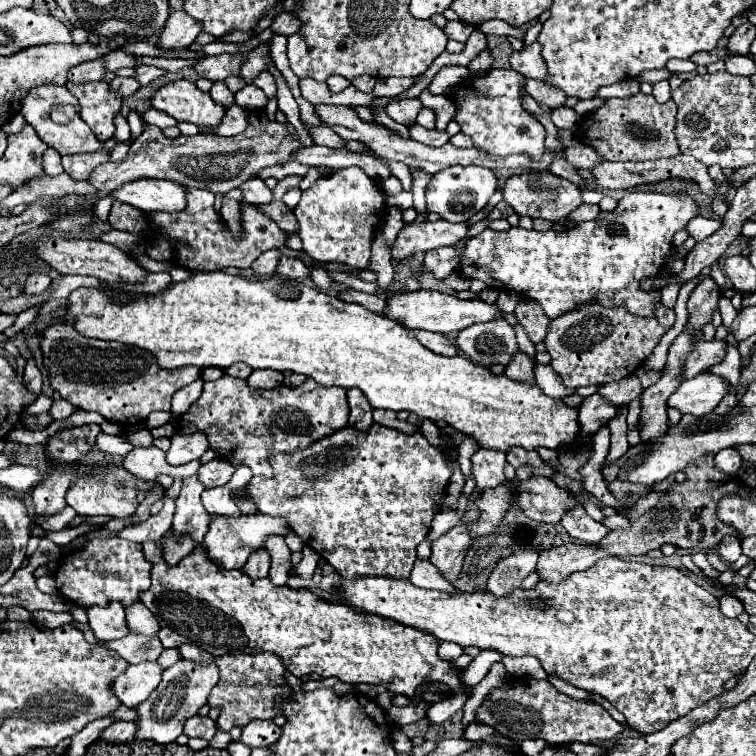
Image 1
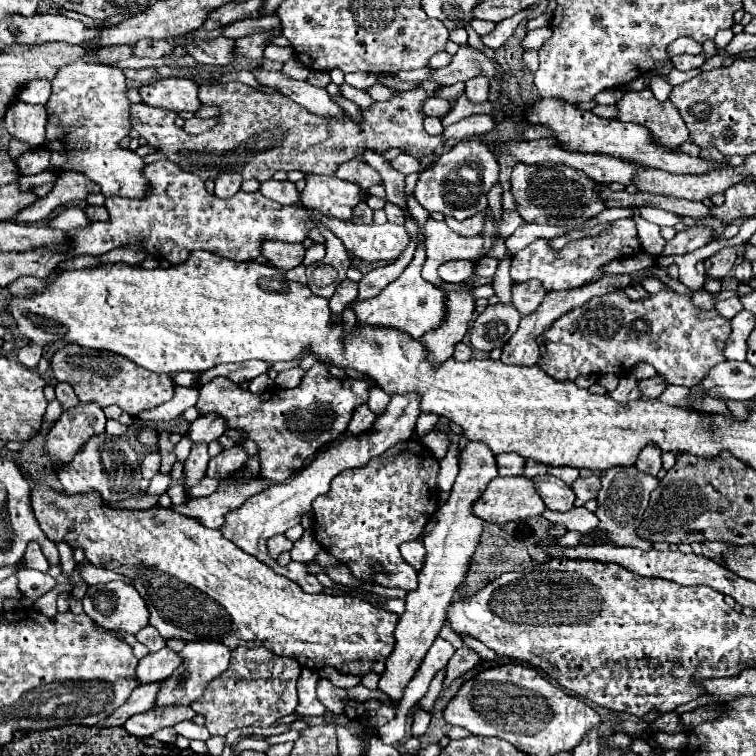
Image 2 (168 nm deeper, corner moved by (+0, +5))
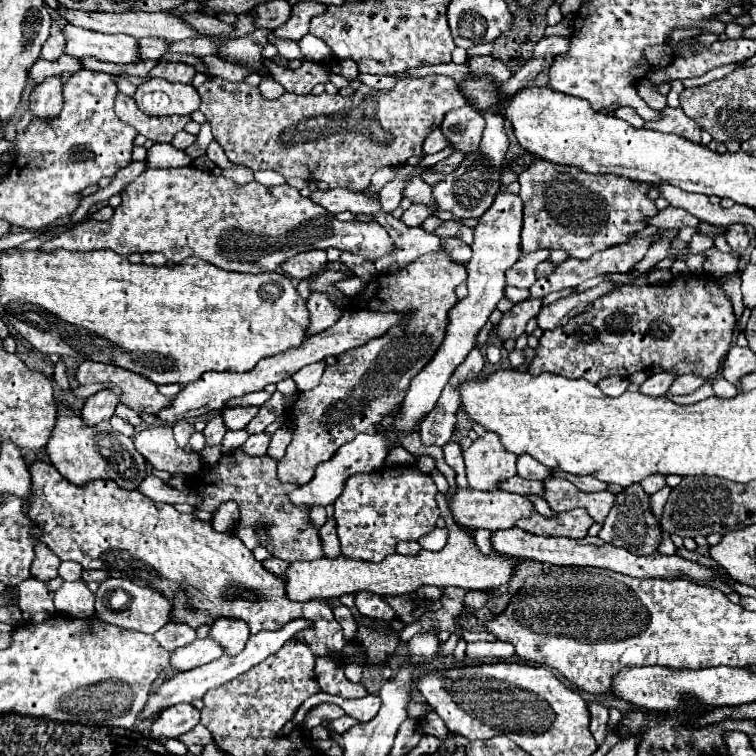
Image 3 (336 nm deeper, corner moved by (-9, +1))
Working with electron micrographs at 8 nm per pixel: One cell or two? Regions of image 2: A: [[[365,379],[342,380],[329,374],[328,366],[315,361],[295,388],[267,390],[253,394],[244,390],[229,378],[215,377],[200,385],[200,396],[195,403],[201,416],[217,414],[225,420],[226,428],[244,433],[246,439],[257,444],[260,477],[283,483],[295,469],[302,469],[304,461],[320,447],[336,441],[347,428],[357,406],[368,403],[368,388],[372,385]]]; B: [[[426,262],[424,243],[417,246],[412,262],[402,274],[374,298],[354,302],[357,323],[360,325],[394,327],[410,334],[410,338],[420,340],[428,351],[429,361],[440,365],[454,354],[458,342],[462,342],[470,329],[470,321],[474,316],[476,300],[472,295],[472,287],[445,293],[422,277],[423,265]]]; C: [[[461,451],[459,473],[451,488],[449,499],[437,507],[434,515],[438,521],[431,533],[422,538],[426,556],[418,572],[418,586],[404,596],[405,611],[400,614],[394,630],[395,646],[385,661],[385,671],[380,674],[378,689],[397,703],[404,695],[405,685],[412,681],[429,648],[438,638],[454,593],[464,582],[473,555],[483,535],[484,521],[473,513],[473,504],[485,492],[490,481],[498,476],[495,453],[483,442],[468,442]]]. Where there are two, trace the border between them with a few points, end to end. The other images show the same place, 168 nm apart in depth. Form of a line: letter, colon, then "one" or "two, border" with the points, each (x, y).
A: one
B: two, border (446, 293), (446, 313), (444, 319), (438, 326), (425, 333), (419, 339)
C: one

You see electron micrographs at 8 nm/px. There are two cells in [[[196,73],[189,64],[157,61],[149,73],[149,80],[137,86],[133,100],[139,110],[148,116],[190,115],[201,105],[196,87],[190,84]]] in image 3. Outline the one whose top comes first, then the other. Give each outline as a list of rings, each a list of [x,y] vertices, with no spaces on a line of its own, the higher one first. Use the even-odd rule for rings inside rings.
[[[162,60],[157,61],[157,64],[152,68],[151,73],[149,73],[149,77],[162,78],[175,83],[191,83],[196,73],[193,66],[189,64]]]
[[[151,78],[136,88],[133,100],[148,116],[190,115],[199,110],[201,99],[190,83]]]

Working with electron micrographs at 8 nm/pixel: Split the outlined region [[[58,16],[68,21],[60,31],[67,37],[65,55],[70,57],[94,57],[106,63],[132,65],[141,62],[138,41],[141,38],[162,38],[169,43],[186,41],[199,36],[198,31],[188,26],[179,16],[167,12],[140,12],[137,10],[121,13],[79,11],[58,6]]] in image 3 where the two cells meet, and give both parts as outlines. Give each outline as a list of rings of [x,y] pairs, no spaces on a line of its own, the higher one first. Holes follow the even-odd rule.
[[[59,5],[58,10],[55,10],[55,12],[58,16],[65,18],[68,23],[73,24],[73,26],[102,32],[103,34],[127,34],[128,36],[136,39],[147,37],[162,38],[163,40],[167,40],[169,43],[186,41],[187,38],[199,36],[197,30],[188,26],[188,24],[181,20],[179,16],[170,14],[169,11],[148,13],[134,9],[133,11],[111,13],[71,10]]]
[[[70,23],[60,31],[67,37],[65,55],[70,57],[94,57],[106,63],[121,65],[141,62],[139,39],[127,34],[103,34]]]

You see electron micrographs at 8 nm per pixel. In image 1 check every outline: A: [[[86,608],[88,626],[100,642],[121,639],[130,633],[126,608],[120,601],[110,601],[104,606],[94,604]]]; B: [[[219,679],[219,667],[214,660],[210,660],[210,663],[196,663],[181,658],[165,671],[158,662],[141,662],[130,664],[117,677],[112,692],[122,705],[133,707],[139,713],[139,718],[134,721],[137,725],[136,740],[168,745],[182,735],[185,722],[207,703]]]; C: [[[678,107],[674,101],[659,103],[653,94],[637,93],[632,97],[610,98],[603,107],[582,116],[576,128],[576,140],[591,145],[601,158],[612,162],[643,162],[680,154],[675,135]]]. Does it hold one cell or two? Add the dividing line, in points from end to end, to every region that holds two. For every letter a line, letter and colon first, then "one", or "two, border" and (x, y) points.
A: one
B: two, border (163, 669), (161, 680), (135, 708)
C: one

